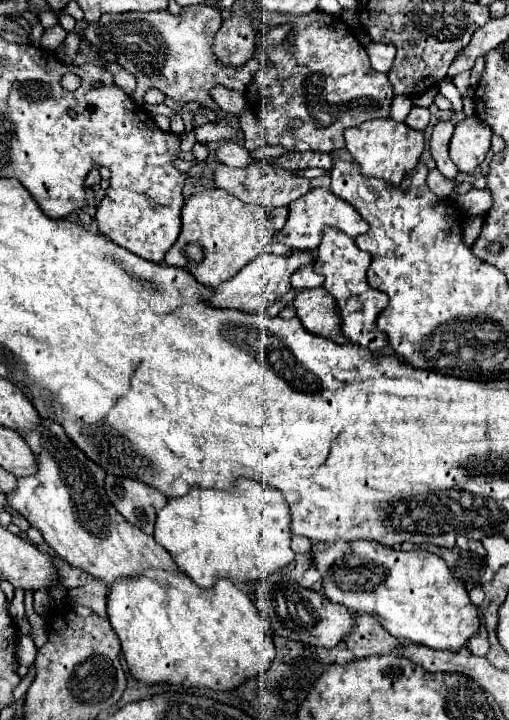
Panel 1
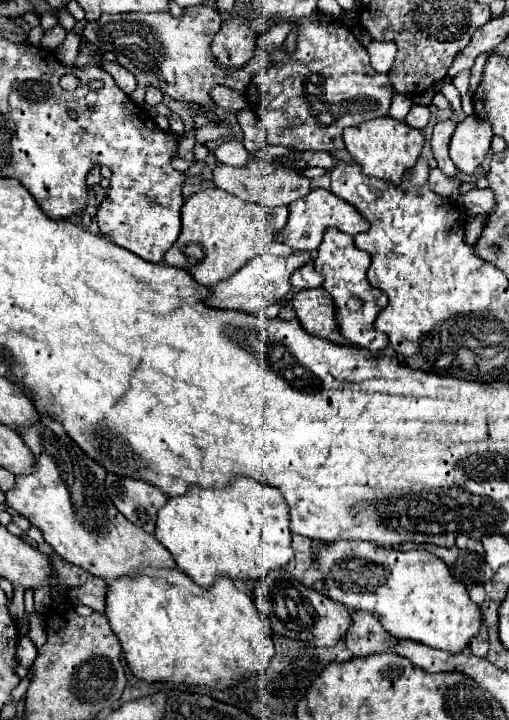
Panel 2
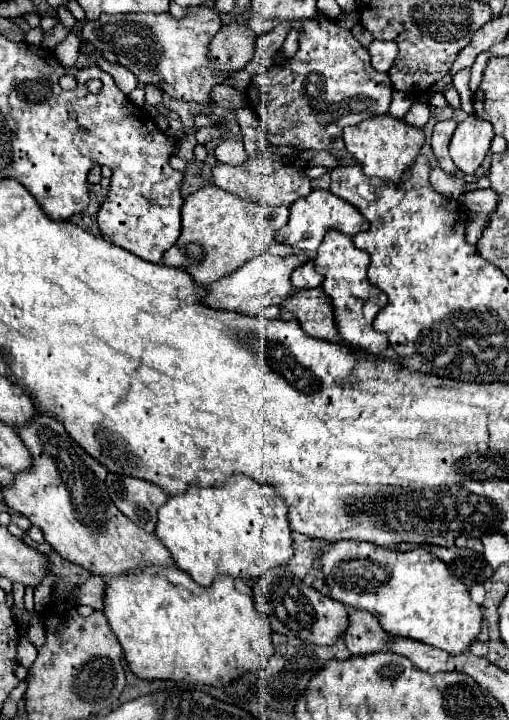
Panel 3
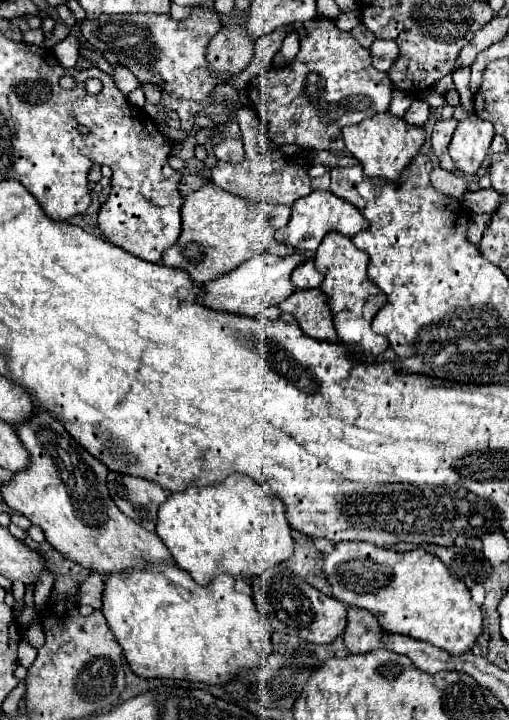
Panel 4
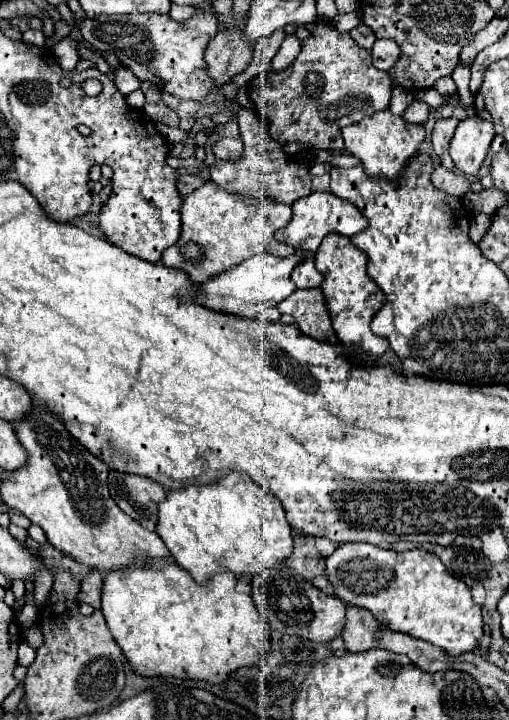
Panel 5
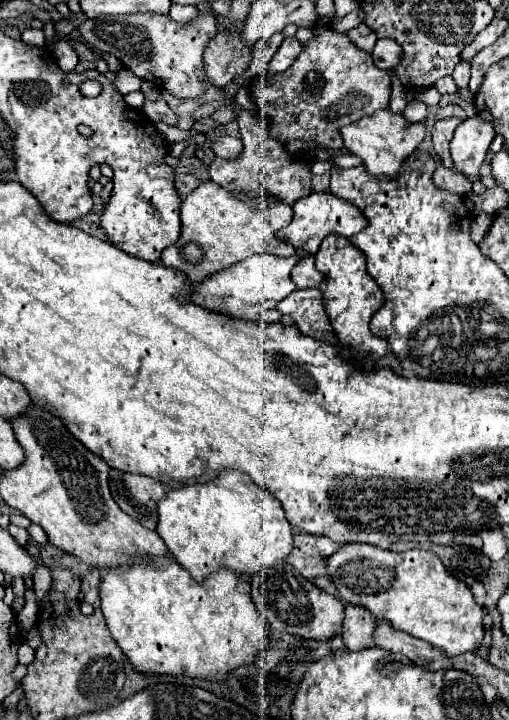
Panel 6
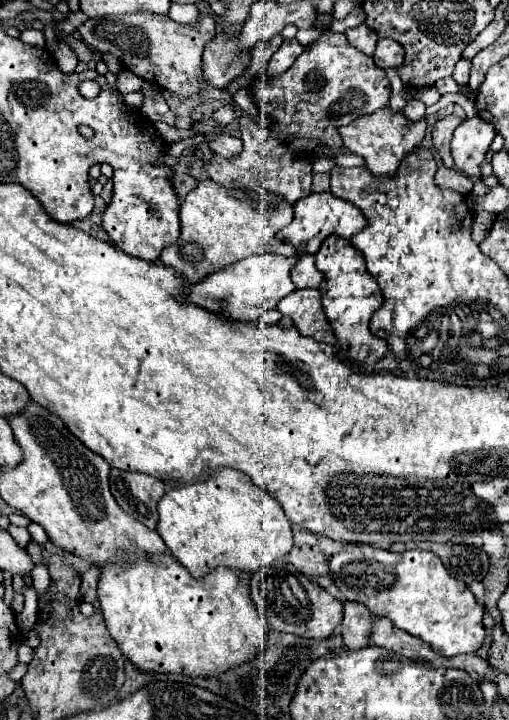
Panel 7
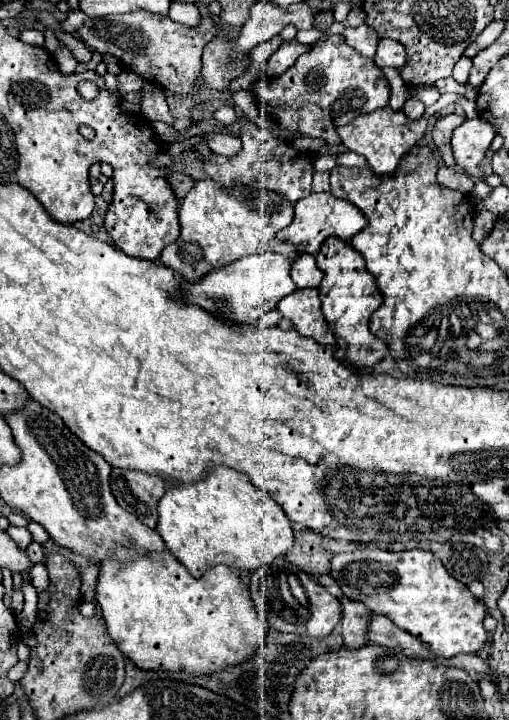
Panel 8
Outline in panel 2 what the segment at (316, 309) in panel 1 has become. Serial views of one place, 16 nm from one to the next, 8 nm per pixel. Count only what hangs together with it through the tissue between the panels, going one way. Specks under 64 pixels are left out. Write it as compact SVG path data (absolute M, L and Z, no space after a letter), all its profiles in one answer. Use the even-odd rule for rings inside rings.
M324 288L300 290L292 296L292 300L284 302L284 308L294 310L302 328L318 338L326 338L336 344L346 344L338 332L334 304Z

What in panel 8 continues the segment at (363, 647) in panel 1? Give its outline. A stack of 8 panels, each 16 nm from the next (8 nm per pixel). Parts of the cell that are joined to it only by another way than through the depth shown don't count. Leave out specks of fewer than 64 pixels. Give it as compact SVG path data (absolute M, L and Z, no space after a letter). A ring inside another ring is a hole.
M340 600L342 602L342 624L340 624L340 632L344 638L344 644L348 648L360 648L364 646L368 640L364 638L366 634L366 620L368 620L368 608L364 608L364 604L356 604L354 600Z

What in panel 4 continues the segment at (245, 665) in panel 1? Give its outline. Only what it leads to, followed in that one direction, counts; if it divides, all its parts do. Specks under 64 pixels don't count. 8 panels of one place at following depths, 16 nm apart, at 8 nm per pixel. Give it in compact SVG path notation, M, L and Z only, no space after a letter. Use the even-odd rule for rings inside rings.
M158 564L156 572L134 568L106 574L102 592L102 614L124 650L134 674L142 678L182 678L206 684L224 684L240 668L260 668L272 652L270 624L256 610L252 596L236 590L232 574L216 574L208 586L200 586L176 564Z

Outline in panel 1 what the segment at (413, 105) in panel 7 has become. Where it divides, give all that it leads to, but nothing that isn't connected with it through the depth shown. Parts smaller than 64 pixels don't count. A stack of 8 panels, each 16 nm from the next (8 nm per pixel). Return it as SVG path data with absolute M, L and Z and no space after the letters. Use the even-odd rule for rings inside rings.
M412 106L408 118L406 118L406 124L414 130L424 130L428 126L428 120L430 120L430 110L428 108L422 108L422 106Z

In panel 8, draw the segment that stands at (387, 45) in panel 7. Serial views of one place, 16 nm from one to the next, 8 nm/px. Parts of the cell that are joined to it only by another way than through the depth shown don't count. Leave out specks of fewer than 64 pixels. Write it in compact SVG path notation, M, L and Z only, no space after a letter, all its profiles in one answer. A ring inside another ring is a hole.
M390 38L380 40L378 50L376 50L376 58L374 58L376 66L380 66L380 68L394 66L396 70L400 70L400 68L404 68L404 60L406 60L404 46L400 42L390 40Z

